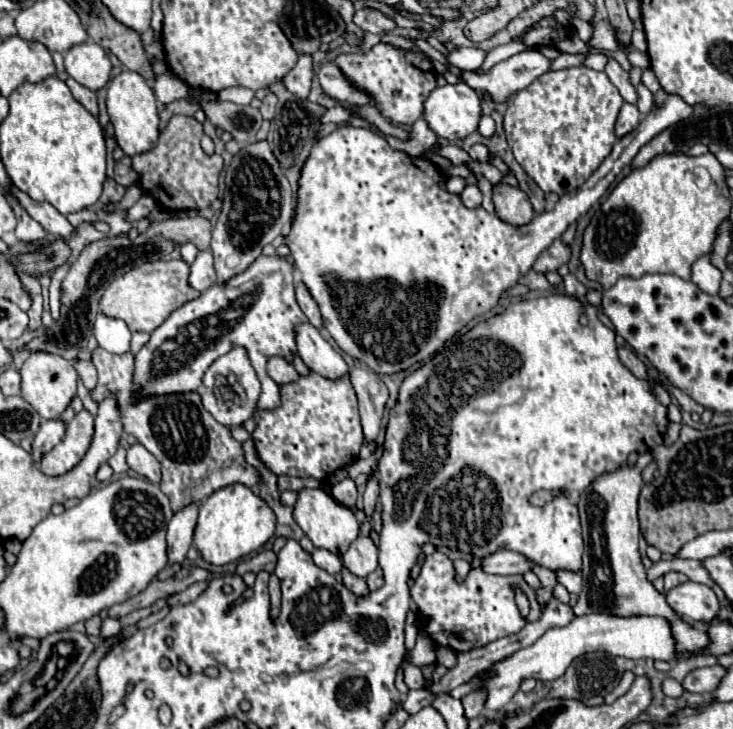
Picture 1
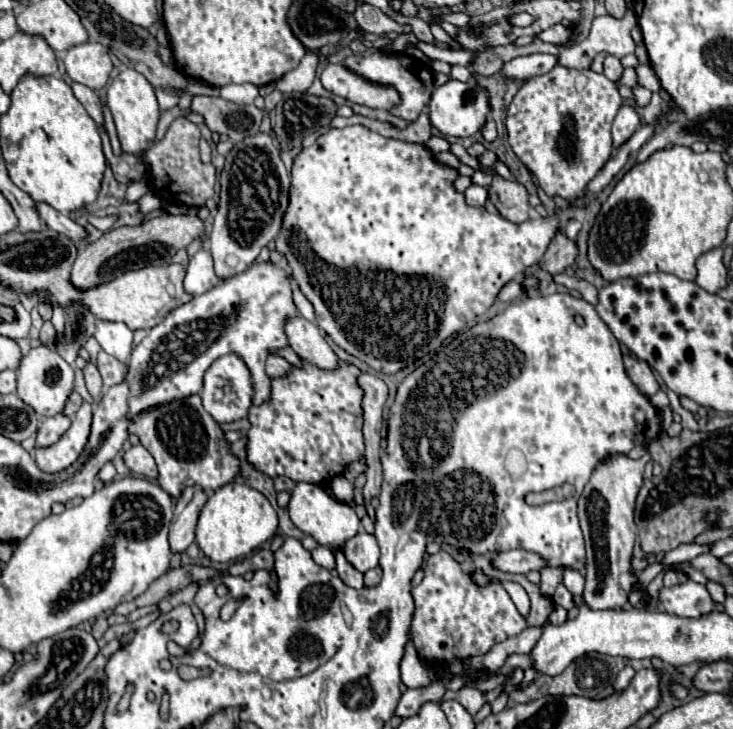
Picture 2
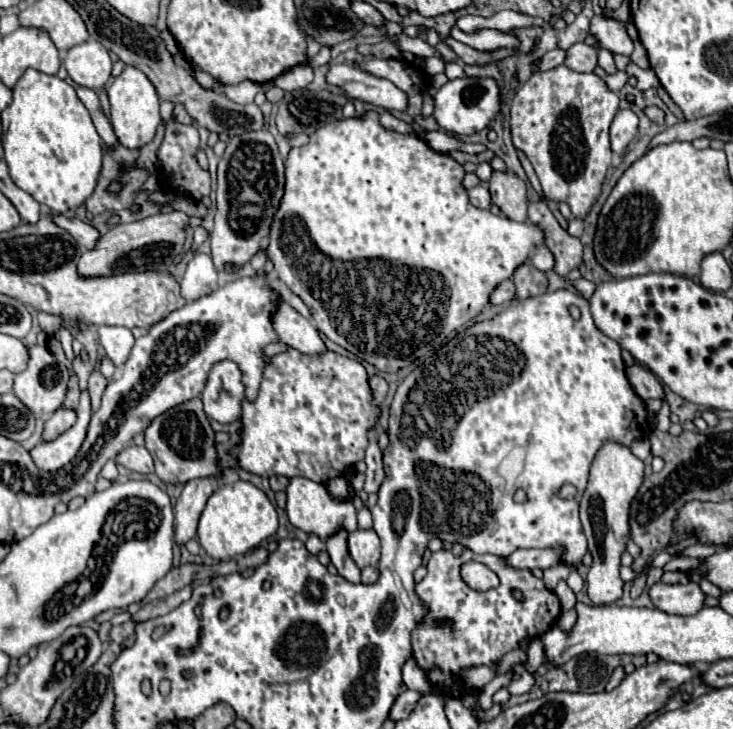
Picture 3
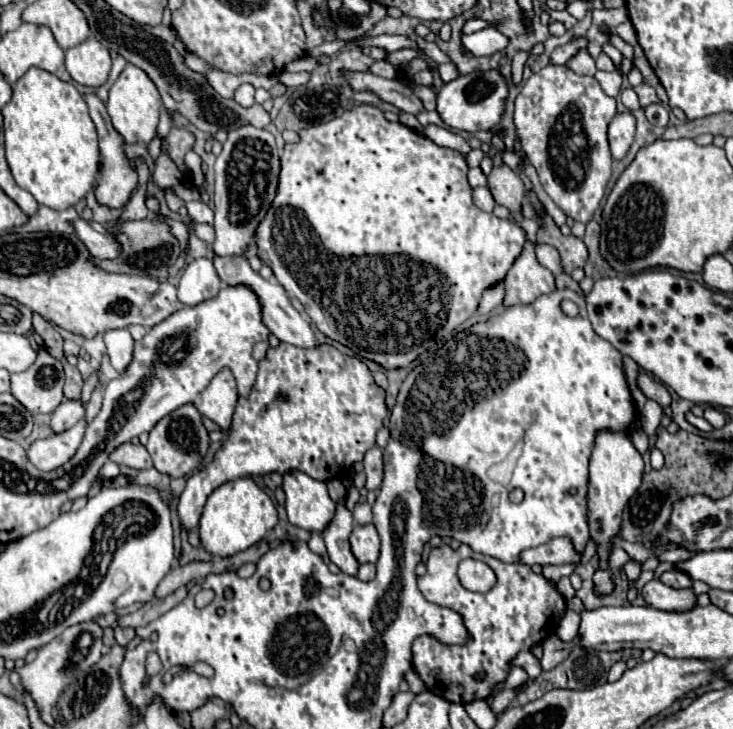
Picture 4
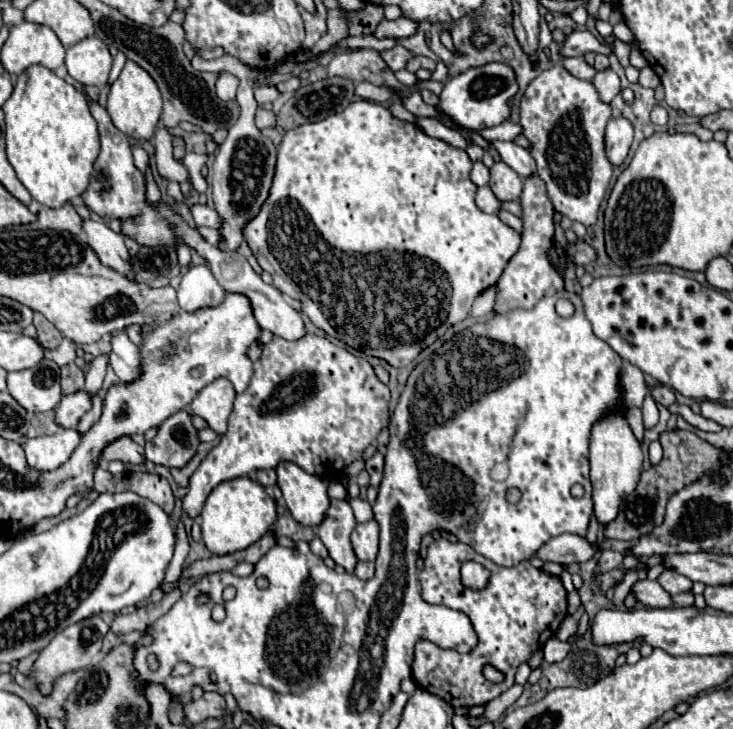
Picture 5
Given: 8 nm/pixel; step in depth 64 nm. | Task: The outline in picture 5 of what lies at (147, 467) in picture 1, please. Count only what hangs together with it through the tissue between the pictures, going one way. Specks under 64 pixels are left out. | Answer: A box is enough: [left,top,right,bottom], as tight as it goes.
[100,438,144,464]

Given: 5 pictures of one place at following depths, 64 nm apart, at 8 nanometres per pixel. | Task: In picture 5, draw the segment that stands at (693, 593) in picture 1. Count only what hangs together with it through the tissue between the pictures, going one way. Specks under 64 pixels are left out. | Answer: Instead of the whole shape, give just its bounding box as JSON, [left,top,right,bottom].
[632,580,670,608]

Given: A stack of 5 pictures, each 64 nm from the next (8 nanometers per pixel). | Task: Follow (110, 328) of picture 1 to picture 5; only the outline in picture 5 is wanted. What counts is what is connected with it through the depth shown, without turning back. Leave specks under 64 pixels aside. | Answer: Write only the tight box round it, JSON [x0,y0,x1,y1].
[110,332,140,382]

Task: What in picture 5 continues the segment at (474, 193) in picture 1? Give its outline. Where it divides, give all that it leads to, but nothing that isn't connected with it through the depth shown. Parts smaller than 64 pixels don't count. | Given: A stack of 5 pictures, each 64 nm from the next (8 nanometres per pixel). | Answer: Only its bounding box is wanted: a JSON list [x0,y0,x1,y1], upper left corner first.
[476,186,500,214]

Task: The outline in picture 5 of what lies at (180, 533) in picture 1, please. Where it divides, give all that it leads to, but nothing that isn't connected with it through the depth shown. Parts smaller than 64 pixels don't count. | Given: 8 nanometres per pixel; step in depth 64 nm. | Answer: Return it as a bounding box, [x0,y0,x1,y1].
[184,334,390,518]

